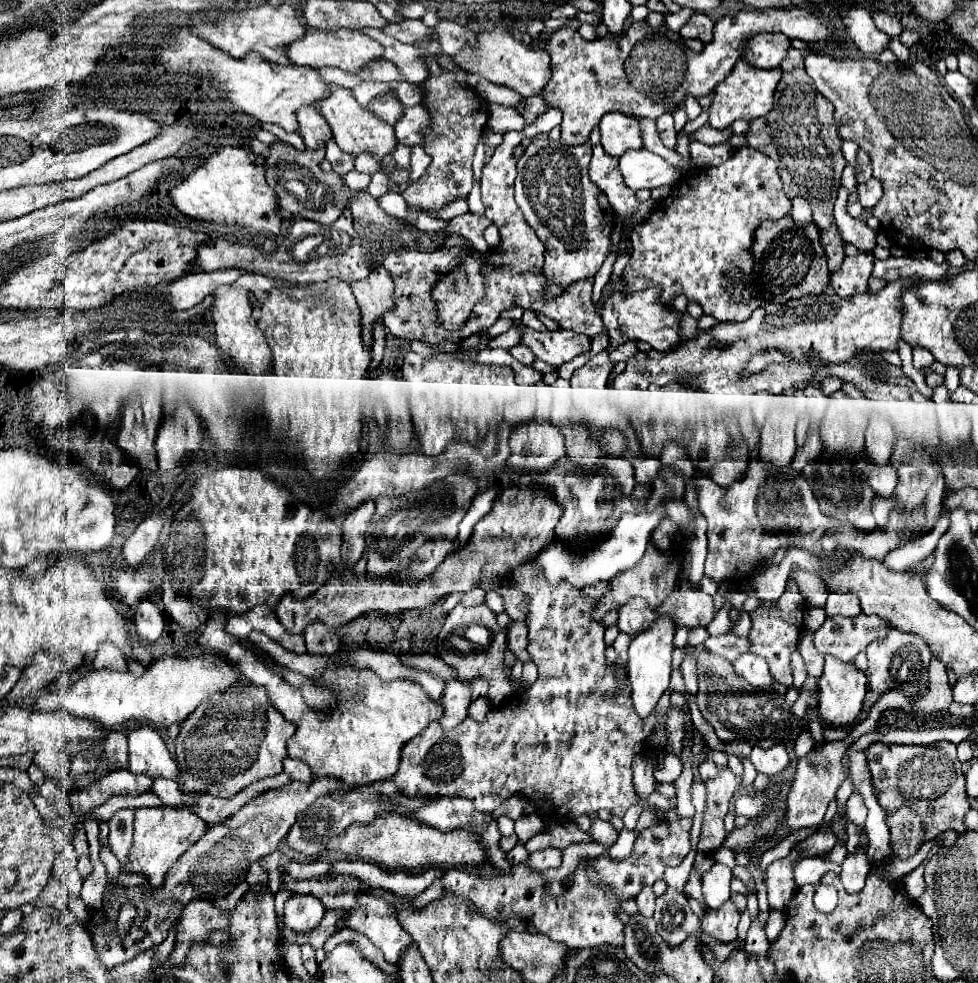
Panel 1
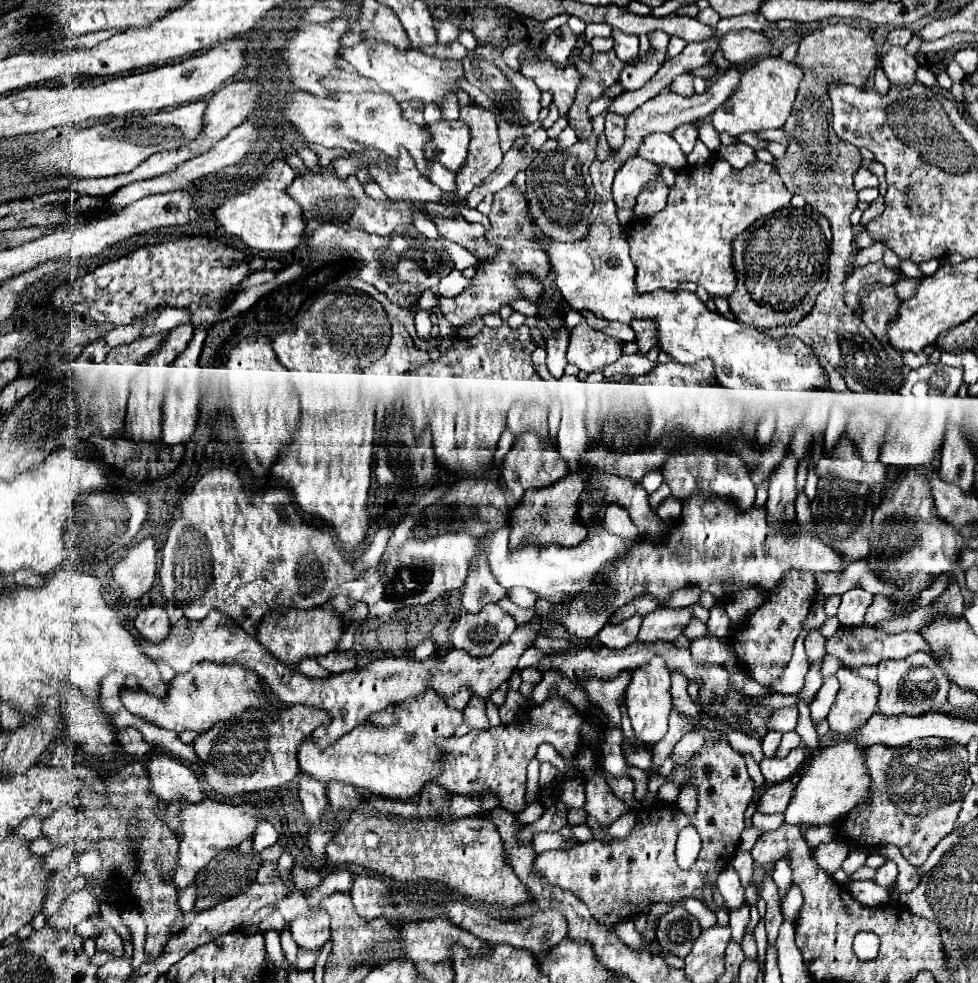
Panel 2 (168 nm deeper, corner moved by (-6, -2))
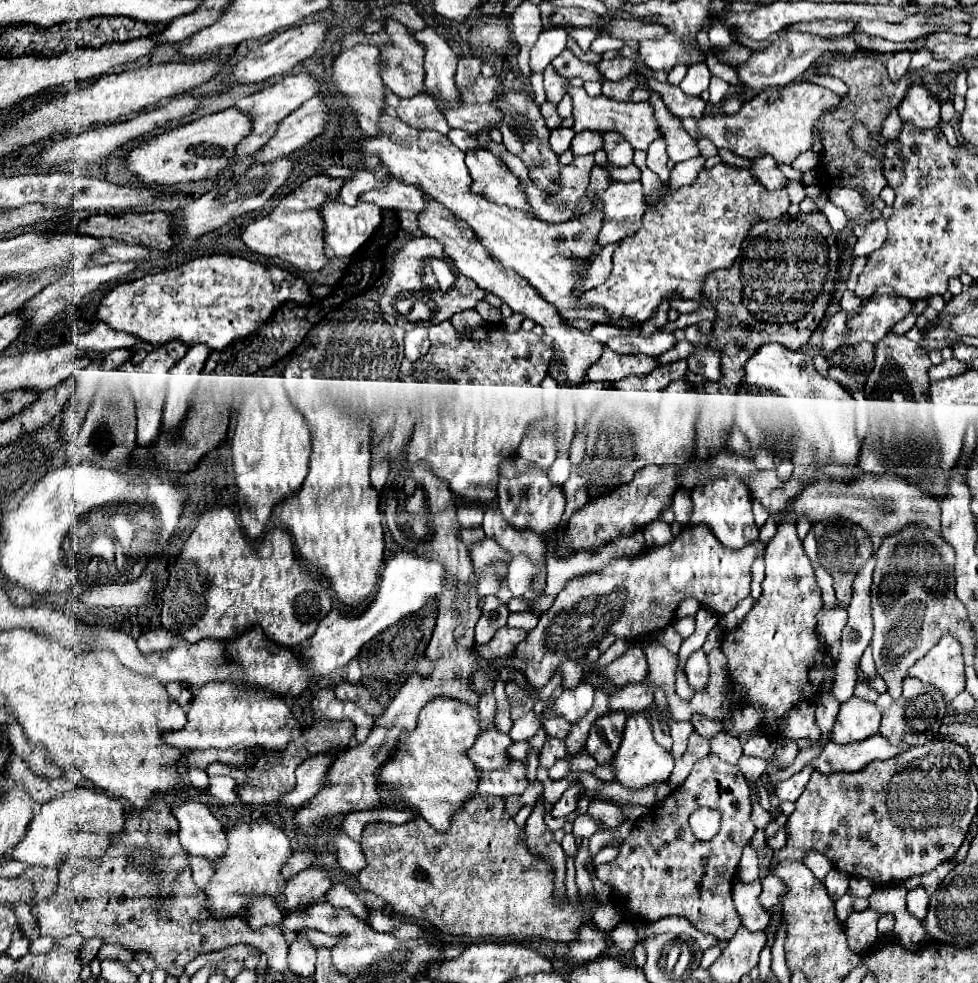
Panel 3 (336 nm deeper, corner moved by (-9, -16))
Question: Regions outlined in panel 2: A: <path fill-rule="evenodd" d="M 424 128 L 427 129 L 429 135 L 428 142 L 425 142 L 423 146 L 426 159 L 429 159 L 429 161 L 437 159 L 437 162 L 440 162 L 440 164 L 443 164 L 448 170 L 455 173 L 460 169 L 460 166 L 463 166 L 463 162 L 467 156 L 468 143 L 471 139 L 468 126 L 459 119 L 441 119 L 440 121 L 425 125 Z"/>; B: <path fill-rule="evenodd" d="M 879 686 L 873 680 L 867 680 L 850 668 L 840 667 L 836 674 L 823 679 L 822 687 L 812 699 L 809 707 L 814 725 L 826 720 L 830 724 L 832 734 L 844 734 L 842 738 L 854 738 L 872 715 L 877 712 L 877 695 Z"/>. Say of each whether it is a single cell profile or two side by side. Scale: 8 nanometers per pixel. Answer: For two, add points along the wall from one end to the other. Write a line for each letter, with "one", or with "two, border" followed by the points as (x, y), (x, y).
A: one
B: two, border (835, 674), (838, 688), (829, 707), (827, 717)

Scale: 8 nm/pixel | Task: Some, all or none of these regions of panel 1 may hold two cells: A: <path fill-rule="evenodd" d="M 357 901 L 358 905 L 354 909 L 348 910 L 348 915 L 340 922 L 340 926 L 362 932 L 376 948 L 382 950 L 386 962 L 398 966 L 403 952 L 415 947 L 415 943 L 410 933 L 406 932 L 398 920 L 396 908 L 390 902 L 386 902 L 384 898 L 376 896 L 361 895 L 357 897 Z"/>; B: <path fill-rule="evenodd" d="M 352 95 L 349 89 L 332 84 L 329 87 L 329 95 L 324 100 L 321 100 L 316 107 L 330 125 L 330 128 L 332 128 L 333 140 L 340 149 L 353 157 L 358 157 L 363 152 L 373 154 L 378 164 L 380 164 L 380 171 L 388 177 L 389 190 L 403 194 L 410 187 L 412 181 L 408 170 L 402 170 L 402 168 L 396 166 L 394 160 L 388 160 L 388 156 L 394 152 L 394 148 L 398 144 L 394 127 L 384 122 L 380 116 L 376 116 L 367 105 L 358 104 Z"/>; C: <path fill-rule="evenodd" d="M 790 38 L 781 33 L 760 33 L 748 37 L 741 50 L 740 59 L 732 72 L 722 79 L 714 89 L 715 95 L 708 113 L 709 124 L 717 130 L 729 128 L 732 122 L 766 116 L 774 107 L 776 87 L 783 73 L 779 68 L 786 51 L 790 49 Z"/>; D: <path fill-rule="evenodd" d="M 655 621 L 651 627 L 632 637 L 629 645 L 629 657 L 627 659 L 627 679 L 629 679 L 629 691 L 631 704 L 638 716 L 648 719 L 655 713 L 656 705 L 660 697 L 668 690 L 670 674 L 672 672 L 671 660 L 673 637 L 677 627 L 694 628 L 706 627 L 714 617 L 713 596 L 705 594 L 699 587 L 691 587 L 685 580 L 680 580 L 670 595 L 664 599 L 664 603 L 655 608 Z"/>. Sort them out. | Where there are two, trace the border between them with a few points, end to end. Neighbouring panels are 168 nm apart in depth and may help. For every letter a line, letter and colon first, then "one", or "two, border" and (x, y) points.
A: one
B: one
C: two, border (740, 59), (744, 59), (755, 67), (778, 68)
D: two, border (656, 614), (667, 613), (677, 626)

